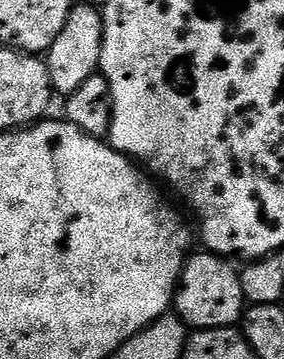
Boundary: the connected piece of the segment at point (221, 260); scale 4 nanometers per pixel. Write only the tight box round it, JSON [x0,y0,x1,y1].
[175,252,247,330]

